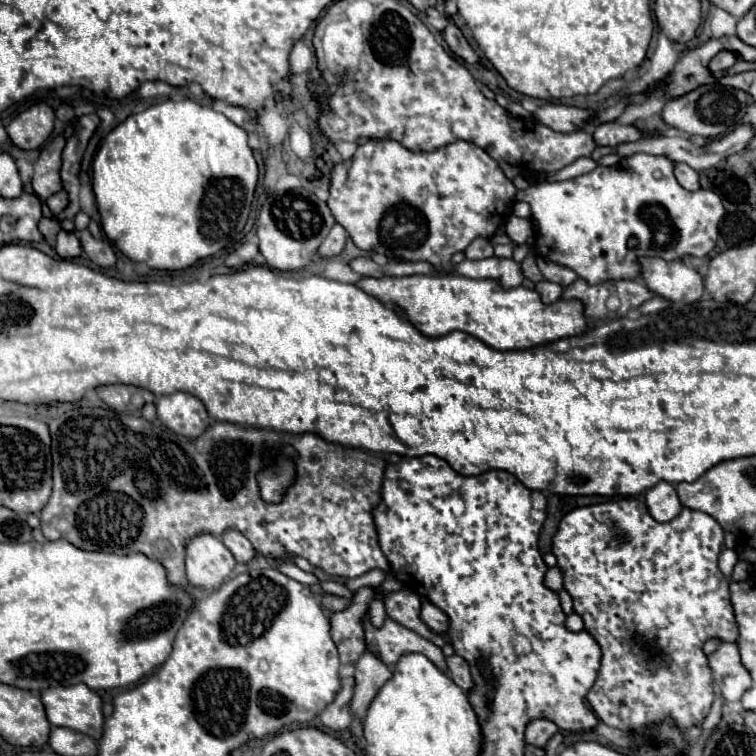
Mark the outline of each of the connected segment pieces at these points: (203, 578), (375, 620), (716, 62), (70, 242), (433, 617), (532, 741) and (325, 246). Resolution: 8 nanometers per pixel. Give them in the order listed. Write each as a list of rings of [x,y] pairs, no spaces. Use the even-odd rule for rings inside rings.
[[[203,533],[189,541],[187,545],[187,579],[193,589],[201,593],[211,593],[233,573],[237,561],[231,551],[221,543],[221,539]]]
[[[373,599],[371,605],[369,605],[369,621],[371,621],[371,625],[377,627],[377,629],[385,623],[385,607],[383,607],[383,603],[377,601],[377,599]]]
[[[731,51],[717,53],[717,55],[709,61],[709,71],[711,71],[711,73],[717,73],[717,71],[723,71],[723,69],[729,69],[735,61],[737,61],[737,57],[735,57],[735,53],[731,53]]]
[[[59,231],[55,251],[57,251],[57,255],[59,255],[59,257],[63,257],[63,259],[79,257],[79,255],[81,255],[81,241],[77,239],[77,235],[75,235],[75,233]]]
[[[425,603],[425,605],[421,607],[421,621],[423,621],[433,633],[445,633],[445,631],[447,631],[447,625],[449,625],[447,615],[445,615],[439,607],[435,607],[435,605],[431,605],[431,603]]]
[[[535,719],[527,725],[527,731],[525,731],[525,741],[529,745],[535,745],[535,747],[545,747],[547,741],[559,731],[559,727],[549,721],[549,719]]]
[[[335,223],[331,233],[327,235],[327,239],[321,243],[321,247],[317,251],[319,257],[321,259],[329,259],[329,257],[339,255],[343,251],[343,247],[345,247],[345,241],[347,241],[347,231],[339,223]]]

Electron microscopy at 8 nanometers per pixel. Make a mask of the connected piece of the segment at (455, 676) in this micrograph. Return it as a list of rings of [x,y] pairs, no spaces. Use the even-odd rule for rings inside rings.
[[[451,655],[447,657],[447,667],[449,667],[449,677],[463,689],[463,691],[471,691],[473,689],[473,679],[469,673],[469,665],[463,657],[459,655]]]

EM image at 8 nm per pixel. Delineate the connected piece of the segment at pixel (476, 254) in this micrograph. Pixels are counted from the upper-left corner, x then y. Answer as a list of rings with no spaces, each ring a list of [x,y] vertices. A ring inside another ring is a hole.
[[[475,239],[467,249],[465,249],[465,257],[467,259],[485,259],[485,257],[493,257],[493,245],[489,239]]]

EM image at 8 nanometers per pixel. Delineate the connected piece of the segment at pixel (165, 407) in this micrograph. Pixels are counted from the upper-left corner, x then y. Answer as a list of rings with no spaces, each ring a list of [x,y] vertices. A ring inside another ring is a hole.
[[[177,391],[171,395],[159,397],[155,405],[157,405],[157,417],[161,419],[161,423],[177,435],[199,437],[199,433],[203,433],[203,429],[211,421],[205,405],[189,393]]]

